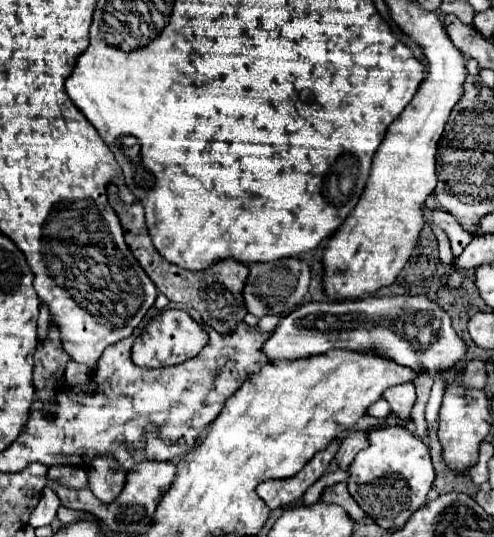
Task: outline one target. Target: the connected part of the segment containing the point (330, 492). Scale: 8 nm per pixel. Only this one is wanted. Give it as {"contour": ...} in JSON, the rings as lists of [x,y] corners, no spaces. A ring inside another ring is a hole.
{"contour":[[[338,482],[338,484],[334,484],[334,486],[328,486],[328,488],[322,492],[322,502],[342,506],[352,520],[362,520],[362,518],[366,518],[366,514],[360,510],[360,506],[356,504],[356,500],[350,496],[350,492],[348,492],[348,488],[346,488],[346,482]]]}

